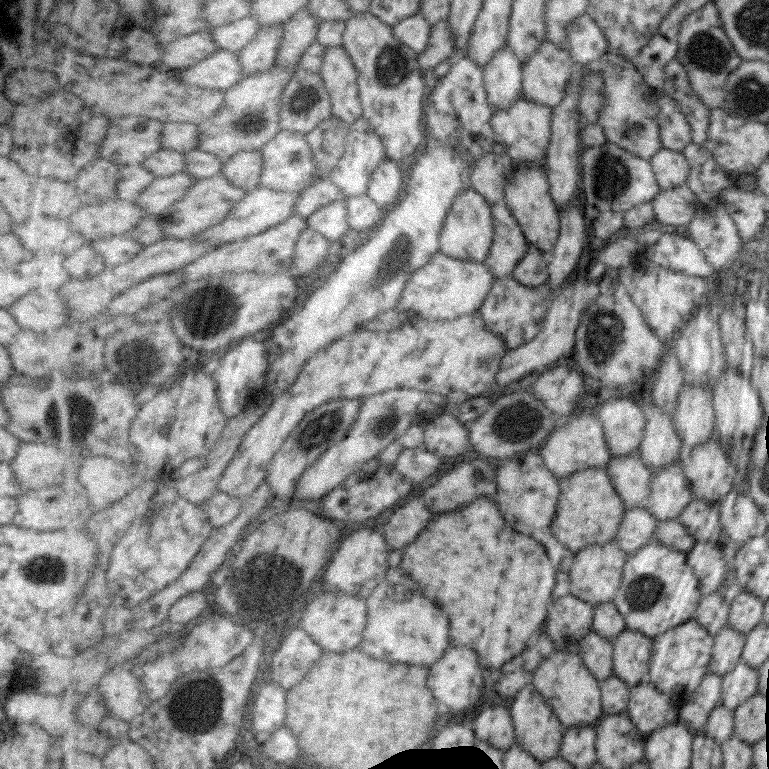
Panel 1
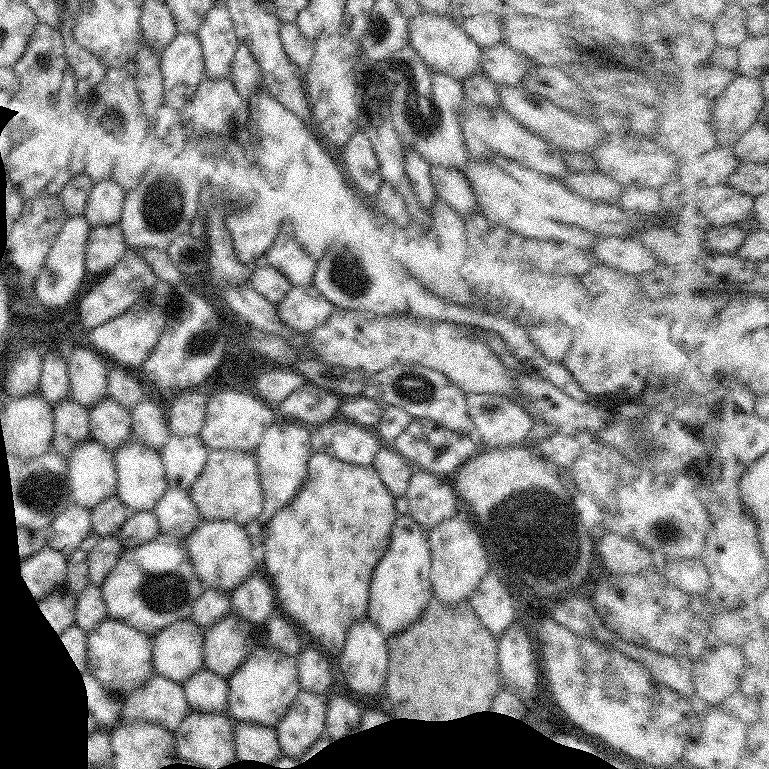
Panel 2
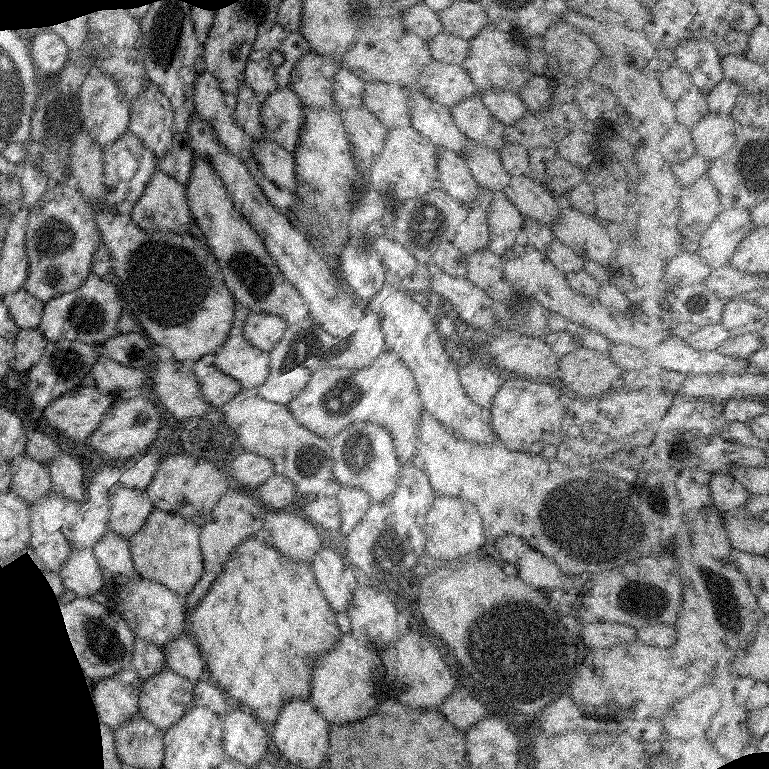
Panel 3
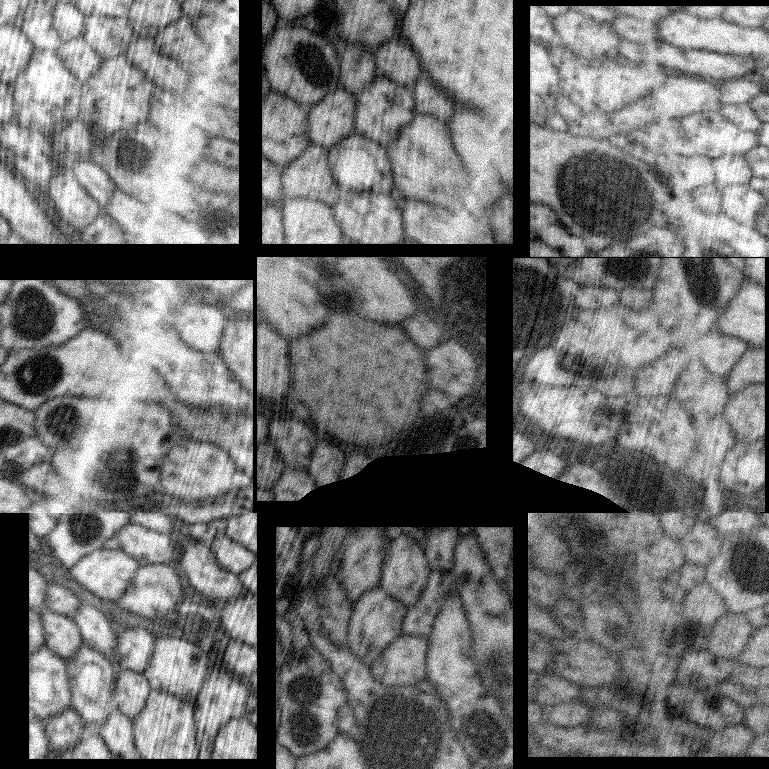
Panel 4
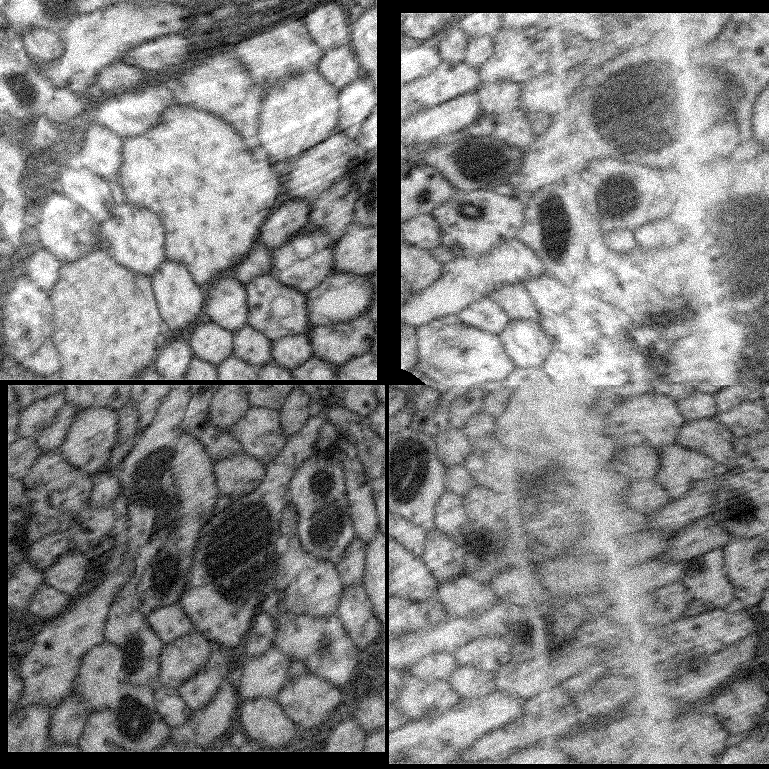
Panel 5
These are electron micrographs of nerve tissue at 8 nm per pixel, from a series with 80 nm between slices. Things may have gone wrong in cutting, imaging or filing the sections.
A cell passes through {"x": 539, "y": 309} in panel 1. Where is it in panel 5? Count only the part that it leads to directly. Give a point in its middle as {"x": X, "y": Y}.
{"x": 169, "y": 705}

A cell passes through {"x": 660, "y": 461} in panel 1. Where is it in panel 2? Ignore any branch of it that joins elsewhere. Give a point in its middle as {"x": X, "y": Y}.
{"x": 148, "y": 429}

